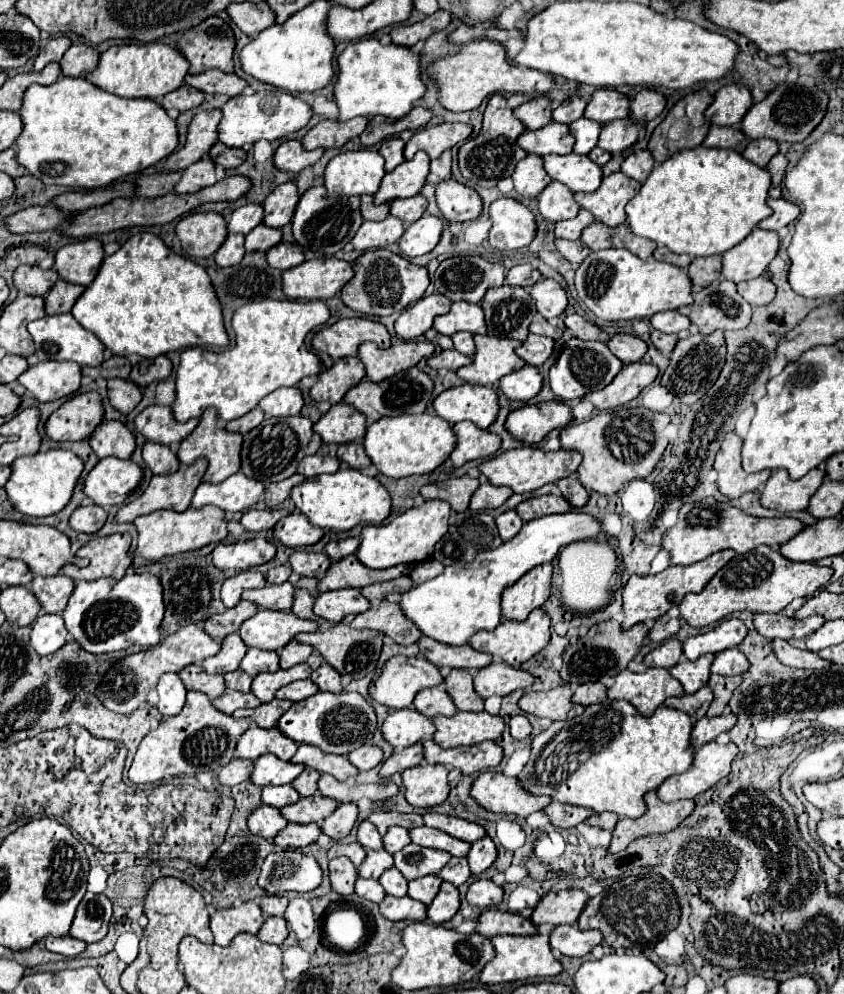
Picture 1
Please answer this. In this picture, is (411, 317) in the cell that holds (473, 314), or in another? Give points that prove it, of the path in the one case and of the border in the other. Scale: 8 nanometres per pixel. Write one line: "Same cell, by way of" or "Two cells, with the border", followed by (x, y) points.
Two cells, with the border (433, 328), (434, 318), (436, 318), (437, 315), (448, 313), (450, 311), (452, 302)

